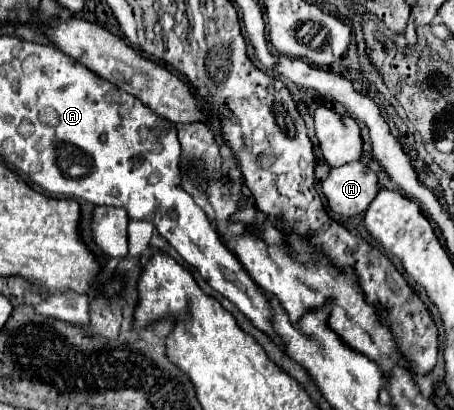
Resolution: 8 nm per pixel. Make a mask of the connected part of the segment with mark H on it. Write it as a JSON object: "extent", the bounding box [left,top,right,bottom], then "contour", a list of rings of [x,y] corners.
{"extent":[323,160,379,216],"contour":[[[361,160],[333,168],[323,182],[329,208],[341,216],[357,216],[369,208],[379,192],[377,174]]]}

